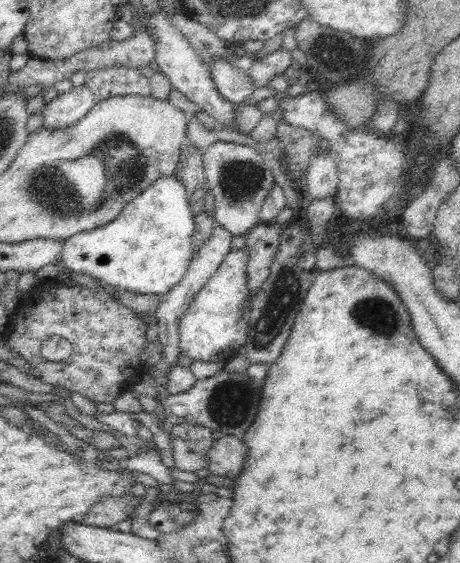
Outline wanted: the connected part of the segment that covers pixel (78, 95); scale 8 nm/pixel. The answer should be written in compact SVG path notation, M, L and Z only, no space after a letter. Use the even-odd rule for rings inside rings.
M86 84L73 86L72 90L59 94L43 106L40 112L43 126L48 129L65 129L75 125L97 101Z

